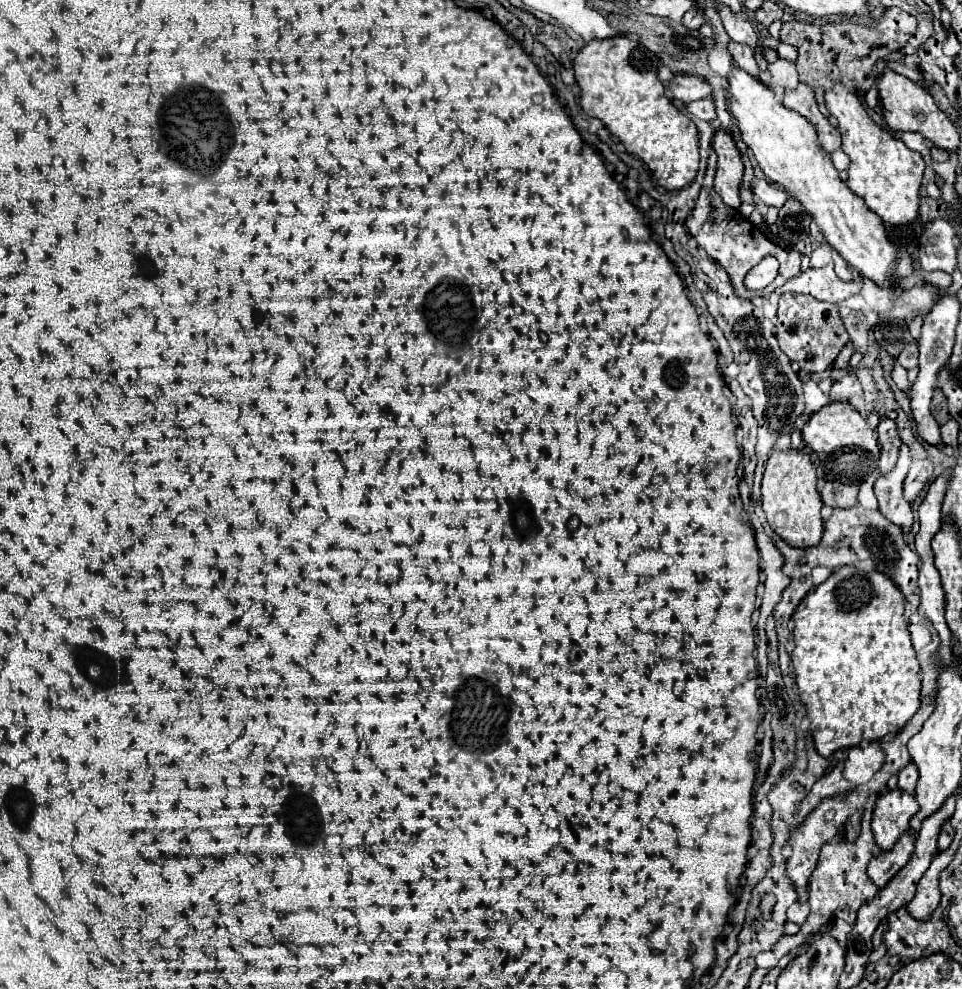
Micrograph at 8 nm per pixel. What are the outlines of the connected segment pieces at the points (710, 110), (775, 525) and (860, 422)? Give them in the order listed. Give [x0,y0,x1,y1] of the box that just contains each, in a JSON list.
[[686,99,716,121],[762,449,822,547],[802,403,880,483]]

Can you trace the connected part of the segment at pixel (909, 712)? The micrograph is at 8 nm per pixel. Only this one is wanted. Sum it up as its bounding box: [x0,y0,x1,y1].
[792,565,920,757]

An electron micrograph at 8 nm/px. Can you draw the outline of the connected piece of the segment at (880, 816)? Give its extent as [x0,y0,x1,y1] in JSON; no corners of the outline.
[872,787,918,849]

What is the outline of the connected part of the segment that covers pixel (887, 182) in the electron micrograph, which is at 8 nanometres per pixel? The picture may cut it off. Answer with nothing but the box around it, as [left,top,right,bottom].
[826,81,924,225]

